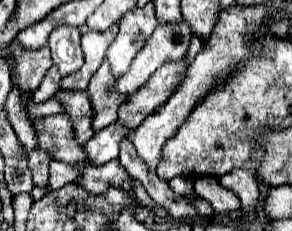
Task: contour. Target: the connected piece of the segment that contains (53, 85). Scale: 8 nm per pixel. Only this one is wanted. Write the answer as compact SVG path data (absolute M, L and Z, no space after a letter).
M52 66L46 72L40 88L34 90L34 102L46 102L46 100L50 100L60 90L60 80L62 80L62 76L58 76L58 70Z

